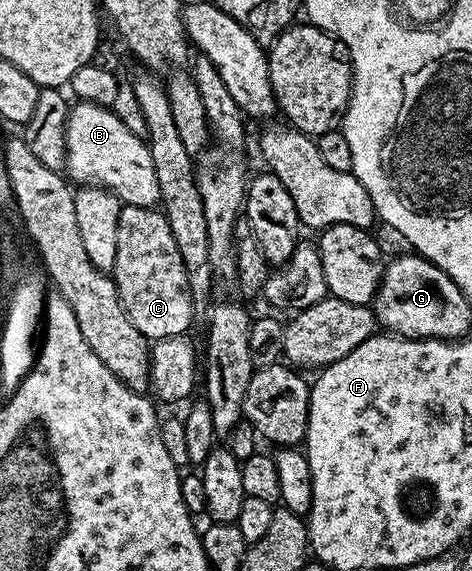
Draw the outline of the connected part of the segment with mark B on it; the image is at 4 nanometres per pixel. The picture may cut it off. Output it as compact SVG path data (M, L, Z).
M89 102L73 105L68 115L65 148L66 174L73 183L99 184L129 206L155 207L160 202L158 176L154 172L152 151L148 149L147 141L130 132L109 107Z

